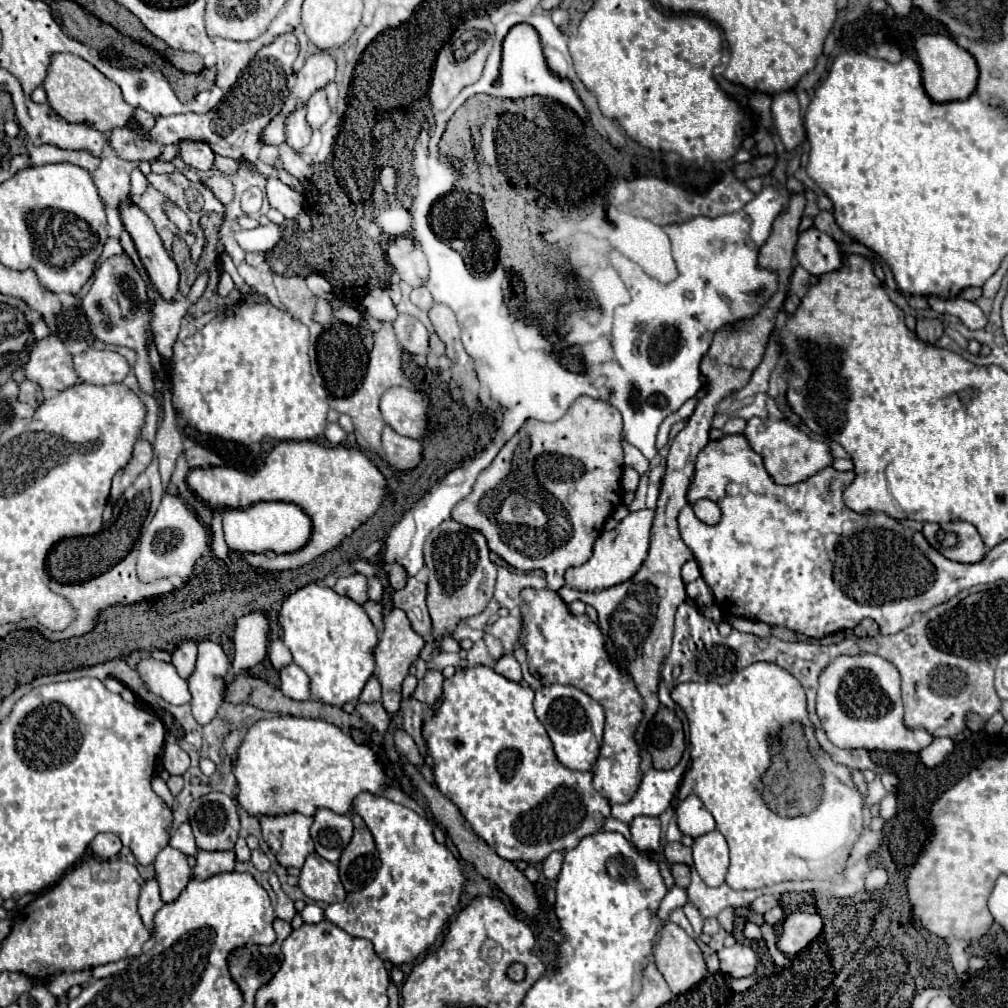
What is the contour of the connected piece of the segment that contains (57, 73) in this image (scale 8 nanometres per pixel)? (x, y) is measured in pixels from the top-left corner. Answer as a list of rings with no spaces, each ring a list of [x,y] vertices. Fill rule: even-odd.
[[[52,54],[48,76],[42,86],[46,90],[48,106],[66,122],[82,122],[100,132],[110,132],[112,128],[126,128],[132,124],[134,108],[124,102],[120,88],[76,54]]]

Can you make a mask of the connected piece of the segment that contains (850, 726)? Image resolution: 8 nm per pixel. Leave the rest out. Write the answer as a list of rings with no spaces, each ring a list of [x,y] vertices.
[[[874,654],[838,656],[820,674],[816,708],[828,740],[840,748],[920,752],[934,740],[927,731],[911,729],[904,724],[900,674],[894,664]]]

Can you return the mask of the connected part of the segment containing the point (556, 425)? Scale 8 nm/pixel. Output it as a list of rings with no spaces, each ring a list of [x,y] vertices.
[[[580,396],[556,422],[528,420],[498,452],[494,462],[480,472],[472,492],[452,510],[452,518],[486,536],[488,548],[522,572],[544,570],[548,588],[564,586],[564,572],[584,564],[604,522],[620,506],[622,460],[622,416],[606,400]]]

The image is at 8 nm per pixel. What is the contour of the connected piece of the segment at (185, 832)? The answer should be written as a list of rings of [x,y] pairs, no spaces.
[[[188,822],[180,824],[176,828],[176,832],[172,834],[170,838],[170,846],[178,848],[180,852],[184,852],[186,856],[194,856],[196,854],[196,842],[194,842],[194,836],[192,836],[192,828]]]

